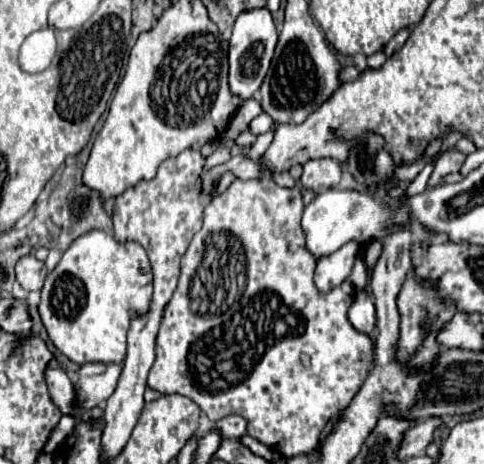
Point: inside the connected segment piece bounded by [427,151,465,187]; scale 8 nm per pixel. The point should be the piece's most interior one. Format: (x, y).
(451, 161)

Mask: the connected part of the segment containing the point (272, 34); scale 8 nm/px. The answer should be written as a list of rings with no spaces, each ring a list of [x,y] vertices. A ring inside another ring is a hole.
[[[267,7],[247,9],[237,17],[229,45],[229,87],[235,95],[239,95],[241,99],[253,97],[253,93],[263,83],[263,77],[267,75],[275,45],[277,45],[277,29],[271,11]]]

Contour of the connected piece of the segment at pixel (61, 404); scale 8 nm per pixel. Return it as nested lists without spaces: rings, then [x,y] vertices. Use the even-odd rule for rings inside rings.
[[[51,359],[45,367],[45,381],[49,387],[49,395],[53,399],[53,403],[63,411],[63,409],[71,409],[71,379],[69,375],[63,371],[63,367],[59,365],[57,359]]]

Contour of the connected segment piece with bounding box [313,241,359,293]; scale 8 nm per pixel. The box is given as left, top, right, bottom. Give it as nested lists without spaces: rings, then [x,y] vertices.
[[[349,241],[345,243],[339,251],[323,257],[317,261],[317,269],[315,269],[315,287],[319,293],[327,293],[333,287],[341,285],[353,269],[353,261],[359,253],[359,243]]]

